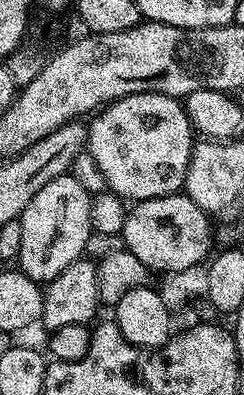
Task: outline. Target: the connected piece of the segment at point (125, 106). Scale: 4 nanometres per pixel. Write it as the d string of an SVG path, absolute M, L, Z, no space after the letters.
M128 93L104 104L91 119L85 149L91 152L110 192L134 203L183 189L191 158L193 122L176 98L164 93Z

